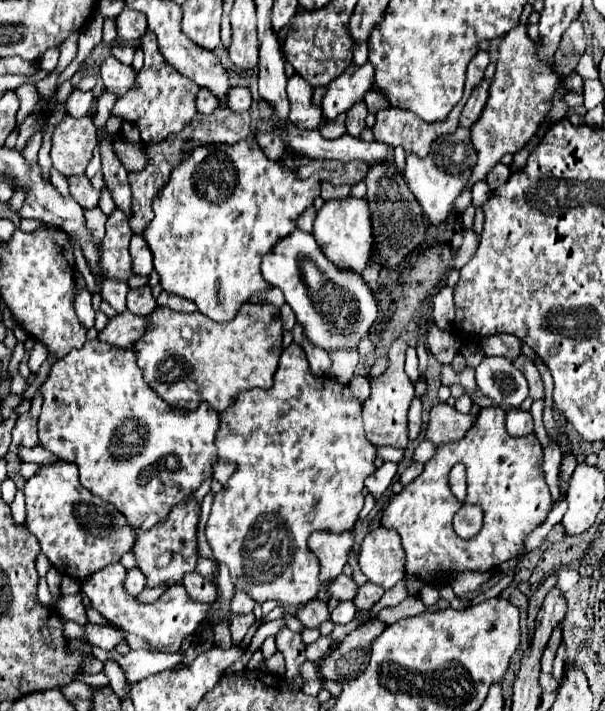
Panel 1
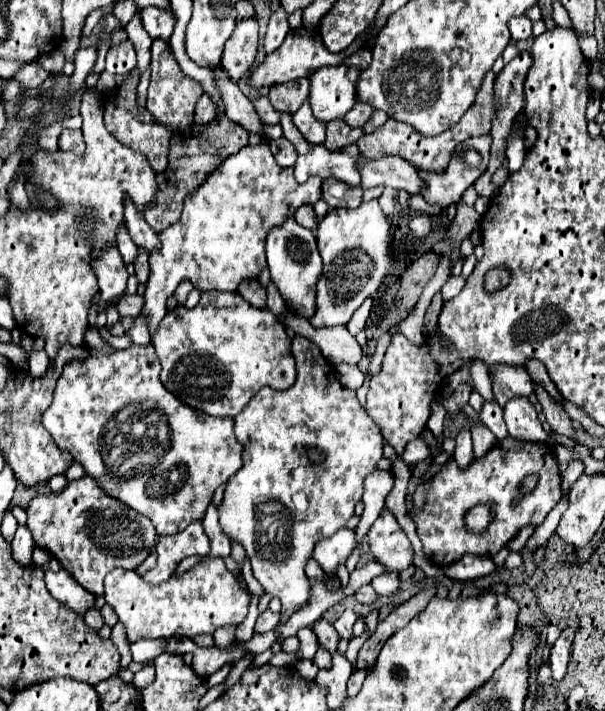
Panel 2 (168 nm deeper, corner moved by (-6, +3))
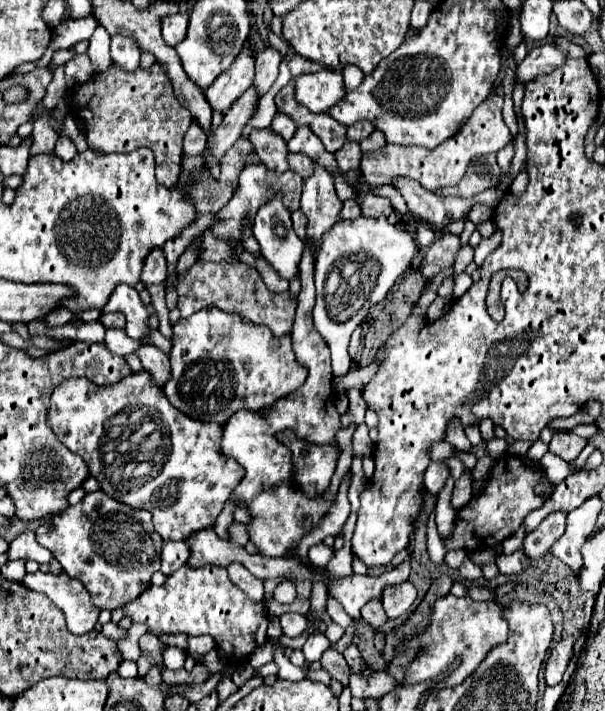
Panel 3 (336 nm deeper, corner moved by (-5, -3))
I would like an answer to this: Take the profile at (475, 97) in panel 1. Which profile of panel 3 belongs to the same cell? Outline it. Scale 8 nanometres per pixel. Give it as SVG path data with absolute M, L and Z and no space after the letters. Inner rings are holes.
M553 43L535 47L527 53L523 63L517 65L515 83L527 83L543 73L549 73L555 67L559 67L561 63L565 63L565 59L567 59L567 55L563 51L559 51Z

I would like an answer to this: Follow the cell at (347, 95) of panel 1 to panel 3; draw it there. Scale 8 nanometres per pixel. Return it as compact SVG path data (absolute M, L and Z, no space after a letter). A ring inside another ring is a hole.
M319 69L317 73L309 73L309 75L299 75L295 79L295 99L305 105L311 113L329 113L331 107L335 107L337 103L341 103L345 99L345 83L343 83L343 75L341 71L333 71L333 69Z

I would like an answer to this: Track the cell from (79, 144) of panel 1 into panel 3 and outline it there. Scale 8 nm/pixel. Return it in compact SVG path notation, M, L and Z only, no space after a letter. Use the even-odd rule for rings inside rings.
M59 137L57 145L55 145L55 155L61 157L61 159L65 159L65 161L69 161L69 159L73 159L75 153L77 153L75 143L69 137Z

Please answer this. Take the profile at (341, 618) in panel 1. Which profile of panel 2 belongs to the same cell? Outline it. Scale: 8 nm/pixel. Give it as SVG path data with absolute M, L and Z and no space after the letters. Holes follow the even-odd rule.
M344 611L342 617L334 623L334 629L338 631L338 635L340 635L342 639L346 639L346 641L352 639L352 625L354 625L356 619L358 619L358 617L356 617L354 611Z

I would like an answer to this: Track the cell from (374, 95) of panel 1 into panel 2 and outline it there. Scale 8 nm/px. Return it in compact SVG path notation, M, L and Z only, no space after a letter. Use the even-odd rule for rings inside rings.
M376 111L376 113L370 117L370 121L364 125L364 133L372 133L372 131L376 131L376 129L382 127L386 121L388 121L388 115L382 113L382 111Z

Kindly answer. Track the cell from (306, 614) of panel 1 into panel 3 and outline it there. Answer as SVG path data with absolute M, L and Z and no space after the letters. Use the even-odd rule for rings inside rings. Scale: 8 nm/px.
M329 647L329 649L323 653L321 665L323 665L323 669L325 669L333 679L337 679L337 681L341 681L343 685L347 685L347 681L349 681L349 665L345 663L343 655L341 655L335 647Z

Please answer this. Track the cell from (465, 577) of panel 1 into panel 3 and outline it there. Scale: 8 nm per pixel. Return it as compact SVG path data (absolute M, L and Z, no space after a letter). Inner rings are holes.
M467 559L467 561L465 561L457 571L459 571L459 575L461 575L463 579L479 579L479 577L483 575L481 567L475 565L471 559Z

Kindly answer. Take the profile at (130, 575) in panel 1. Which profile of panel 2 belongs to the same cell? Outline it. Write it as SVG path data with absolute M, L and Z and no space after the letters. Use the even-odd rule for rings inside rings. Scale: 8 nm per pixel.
M198 521L186 527L182 533L176 533L174 537L162 537L156 547L160 549L158 563L152 571L144 575L144 579L152 585L158 585L170 579L182 559L190 555L204 557L210 553L210 541L202 529L202 523Z

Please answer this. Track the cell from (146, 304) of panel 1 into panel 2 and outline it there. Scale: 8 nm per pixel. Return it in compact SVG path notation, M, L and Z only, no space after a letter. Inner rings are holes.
M126 295L122 297L122 301L116 303L120 317L138 317L142 307L144 307L144 297L140 295Z

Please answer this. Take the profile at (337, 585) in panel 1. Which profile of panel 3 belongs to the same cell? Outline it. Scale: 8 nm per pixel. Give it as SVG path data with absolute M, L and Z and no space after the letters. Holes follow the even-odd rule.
M371 599L365 603L365 607L361 609L361 619L365 619L369 625L373 625L375 629L379 629L385 621L387 621L387 615L383 611L383 605L379 599Z

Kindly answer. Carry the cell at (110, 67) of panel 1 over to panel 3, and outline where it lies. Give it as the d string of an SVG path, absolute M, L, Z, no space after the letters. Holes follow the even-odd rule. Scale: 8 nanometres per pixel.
M123 35L111 37L113 67L123 69L123 71L135 71L139 67L139 57L141 57L141 51L137 43L133 43L133 39L125 39Z

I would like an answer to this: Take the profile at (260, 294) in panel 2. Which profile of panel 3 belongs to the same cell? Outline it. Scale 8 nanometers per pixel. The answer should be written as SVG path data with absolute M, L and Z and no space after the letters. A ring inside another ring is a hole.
M241 261L233 263L233 267L225 267L225 263L195 263L183 277L179 277L177 291L177 309L181 311L181 317L189 317L203 307L217 305L225 311L237 311L253 323L265 323L273 335L289 333L289 327L293 325L293 307L297 307L297 299L293 299L289 293L271 293L259 271Z

